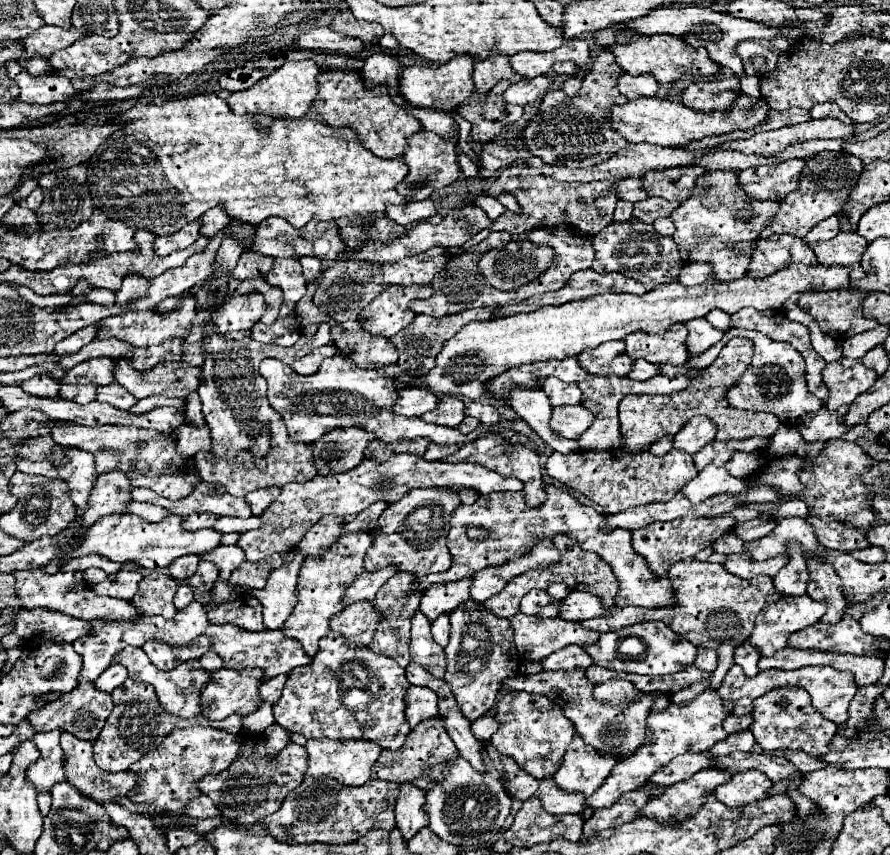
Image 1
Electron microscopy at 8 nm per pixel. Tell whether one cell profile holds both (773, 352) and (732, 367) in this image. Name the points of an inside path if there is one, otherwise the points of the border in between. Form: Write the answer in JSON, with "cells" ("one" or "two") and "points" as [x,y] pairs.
{"cells":"two","points":[[750,340],[752,344],[751,363],[746,367],[743,375],[739,376],[739,379],[735,380],[735,383],[731,384],[730,387]]}

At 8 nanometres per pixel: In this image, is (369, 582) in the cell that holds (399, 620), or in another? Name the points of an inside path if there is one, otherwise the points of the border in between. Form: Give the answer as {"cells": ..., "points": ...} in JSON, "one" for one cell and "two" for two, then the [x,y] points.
{"cells":"two","points":[[372,602],[380,587],[385,585],[390,580],[390,577],[393,577],[397,572]]}

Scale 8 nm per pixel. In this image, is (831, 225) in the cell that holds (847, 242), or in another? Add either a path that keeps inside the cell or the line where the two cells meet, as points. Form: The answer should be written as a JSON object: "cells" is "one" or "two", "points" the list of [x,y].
{"cells":"two","points":[[809,245],[817,243],[818,241],[833,239],[834,237],[837,237],[841,232]]}

